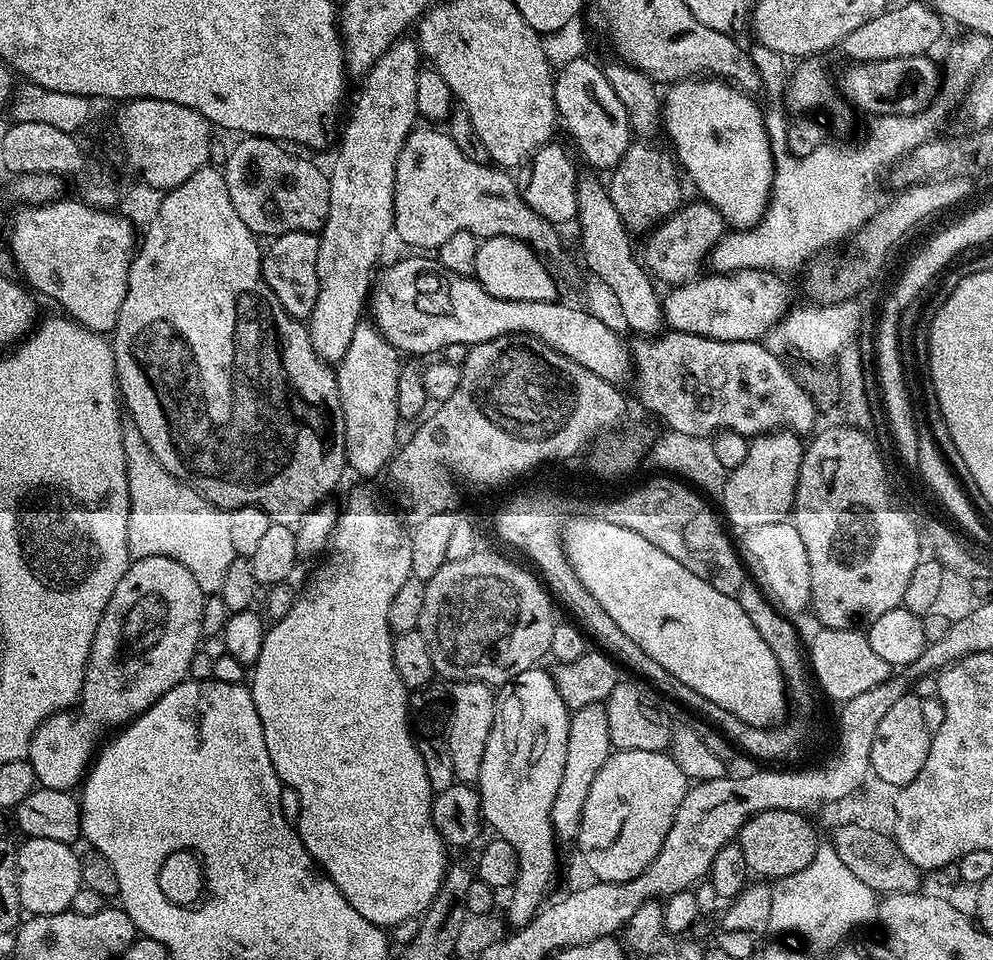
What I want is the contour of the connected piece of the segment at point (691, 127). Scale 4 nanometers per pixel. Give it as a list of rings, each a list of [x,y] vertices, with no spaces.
[[[715,78],[680,80],[662,96],[662,128],[665,133],[668,131],[672,139],[671,147],[679,165],[687,179],[689,176],[693,186],[704,195],[701,196],[703,203],[717,208],[725,225],[732,227],[733,224],[736,230],[755,228],[756,223],[764,217],[768,200],[772,196],[772,181],[776,178],[770,138],[764,125],[764,112],[752,100],[755,99],[749,93],[740,91],[727,80]]]

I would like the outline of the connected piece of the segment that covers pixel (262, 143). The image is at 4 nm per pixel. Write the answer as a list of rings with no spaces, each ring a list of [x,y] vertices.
[[[244,136],[237,140],[240,141],[228,149],[222,171],[226,178],[226,190],[230,190],[230,202],[234,202],[234,210],[238,210],[238,218],[242,218],[242,222],[246,222],[252,233],[260,238],[275,238],[287,232],[319,233],[330,210],[330,186],[325,169],[320,169],[314,161],[304,156],[287,152],[292,150],[264,136]]]

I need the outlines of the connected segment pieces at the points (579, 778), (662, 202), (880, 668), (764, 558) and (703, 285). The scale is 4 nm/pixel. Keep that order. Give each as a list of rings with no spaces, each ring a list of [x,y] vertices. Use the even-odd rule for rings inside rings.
[[[591,704],[575,709],[570,716],[570,734],[566,740],[566,770],[562,770],[562,782],[550,810],[557,841],[575,841],[578,826],[582,822],[582,806],[586,806],[586,794],[590,794],[590,786],[594,778],[598,778],[598,770],[602,770],[613,751],[610,722],[606,718],[604,704]]]
[[[633,142],[629,144],[626,154],[615,168],[611,169],[612,181],[606,187],[610,194],[610,202],[614,202],[618,210],[618,218],[622,218],[624,227],[629,233],[647,233],[667,216],[681,207],[685,199],[684,188],[680,185],[682,172],[671,151],[663,152],[656,142]],[[681,199],[681,200],[680,200]]]
[[[825,628],[812,640],[810,648],[810,671],[818,685],[835,702],[843,702],[862,694],[865,690],[874,690],[890,675],[890,665],[878,658],[878,653],[871,648],[867,635],[854,628]]]
[[[788,520],[770,522],[770,526],[754,526],[747,529],[743,536],[744,541],[739,541],[738,551],[742,557],[742,563],[747,575],[764,592],[765,598],[772,603],[777,611],[789,618],[796,618],[796,615],[803,608],[805,611],[809,607],[812,591],[810,590],[810,558],[806,558],[806,546],[803,545],[802,537],[798,534],[795,524]]]
[[[741,268],[731,274],[701,274],[686,284],[677,284],[671,289],[669,296],[663,297],[664,322],[671,331],[698,334],[706,338],[714,338],[722,342],[746,342],[747,340],[765,339],[768,331],[775,329],[785,319],[790,305],[793,303],[792,292],[783,275],[766,272],[762,268]]]

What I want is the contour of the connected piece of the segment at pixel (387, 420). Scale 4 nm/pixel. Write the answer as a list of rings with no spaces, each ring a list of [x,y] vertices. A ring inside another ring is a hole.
[[[361,322],[350,338],[350,347],[334,371],[344,419],[344,459],[360,476],[376,476],[387,469],[398,451],[396,431],[402,427],[398,414],[398,378],[401,353],[396,351],[375,323]]]

